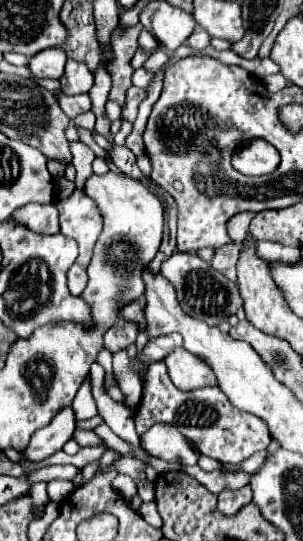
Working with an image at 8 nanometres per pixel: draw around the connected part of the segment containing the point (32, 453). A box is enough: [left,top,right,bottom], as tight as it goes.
[23,408,75,462]

